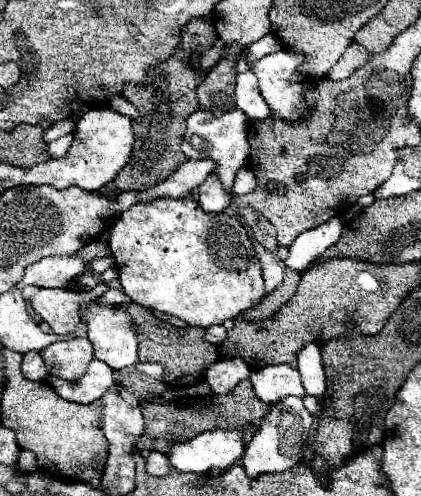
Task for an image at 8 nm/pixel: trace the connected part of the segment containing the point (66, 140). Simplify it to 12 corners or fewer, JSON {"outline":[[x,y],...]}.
{"outline":[[74,136],[50,142],[46,148],[50,158],[64,158]]}

